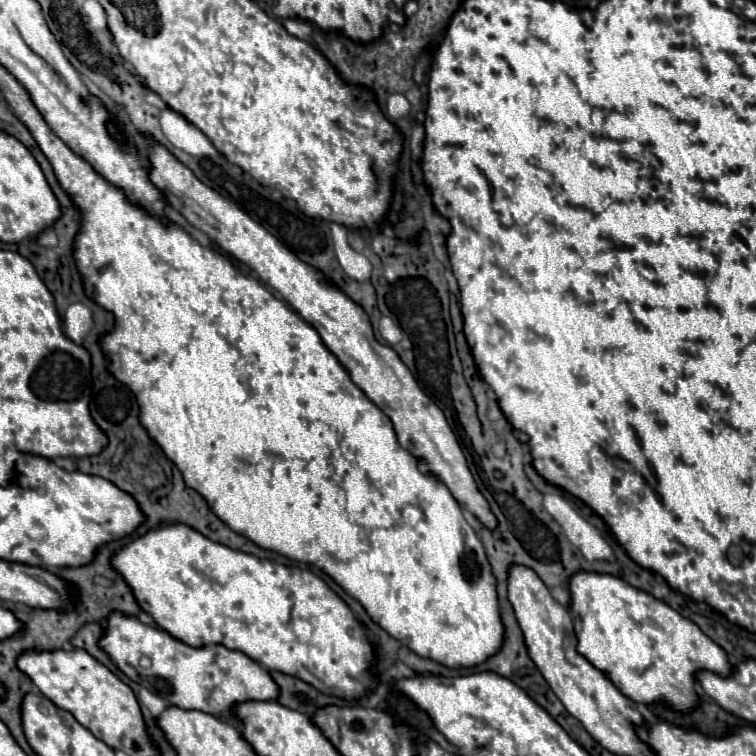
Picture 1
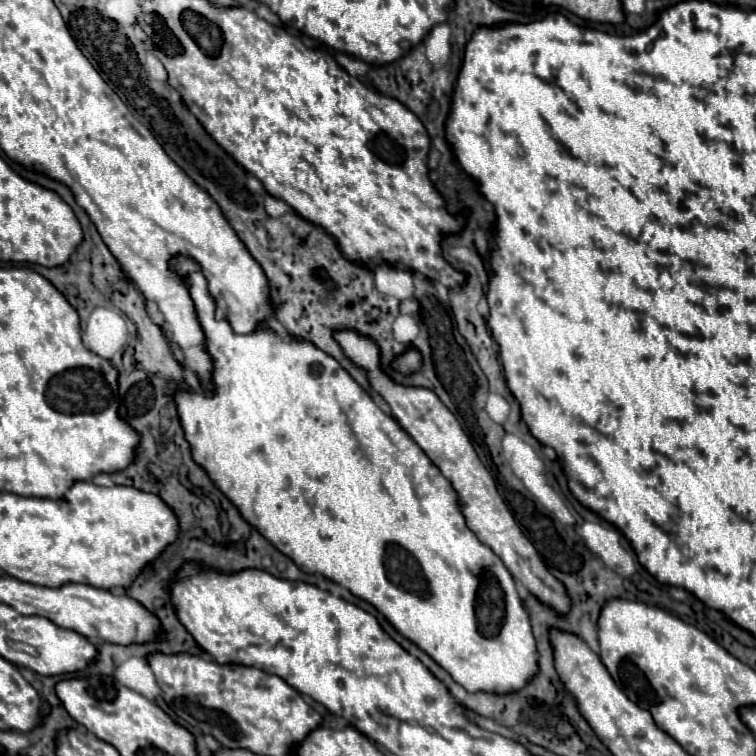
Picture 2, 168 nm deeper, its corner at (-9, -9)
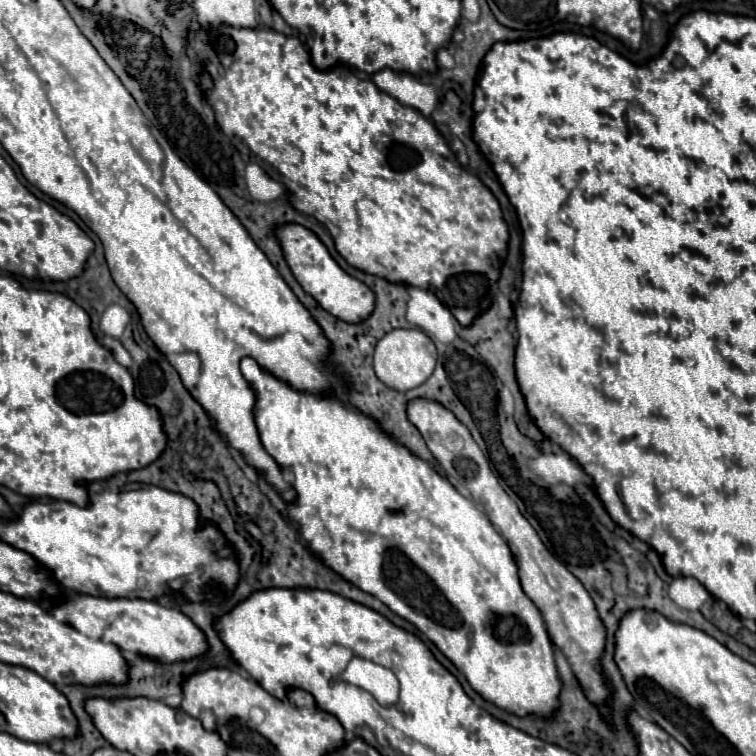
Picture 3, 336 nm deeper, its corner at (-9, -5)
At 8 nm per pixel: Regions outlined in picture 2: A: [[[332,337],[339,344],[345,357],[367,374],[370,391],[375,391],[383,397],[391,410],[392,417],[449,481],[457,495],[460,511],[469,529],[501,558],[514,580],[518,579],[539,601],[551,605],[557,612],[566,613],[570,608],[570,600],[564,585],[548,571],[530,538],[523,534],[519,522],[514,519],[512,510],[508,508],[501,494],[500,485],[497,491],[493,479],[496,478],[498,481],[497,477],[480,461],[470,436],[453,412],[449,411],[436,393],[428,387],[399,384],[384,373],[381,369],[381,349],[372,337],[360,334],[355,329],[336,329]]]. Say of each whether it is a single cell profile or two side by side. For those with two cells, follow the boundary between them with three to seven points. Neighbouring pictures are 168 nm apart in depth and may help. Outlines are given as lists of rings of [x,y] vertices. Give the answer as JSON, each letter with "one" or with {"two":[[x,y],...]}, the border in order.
{"A":"one"}

